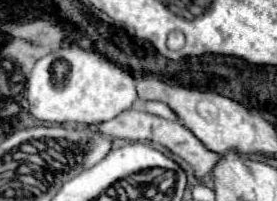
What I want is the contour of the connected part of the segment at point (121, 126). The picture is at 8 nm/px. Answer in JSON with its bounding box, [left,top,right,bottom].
[90,108,216,180]

